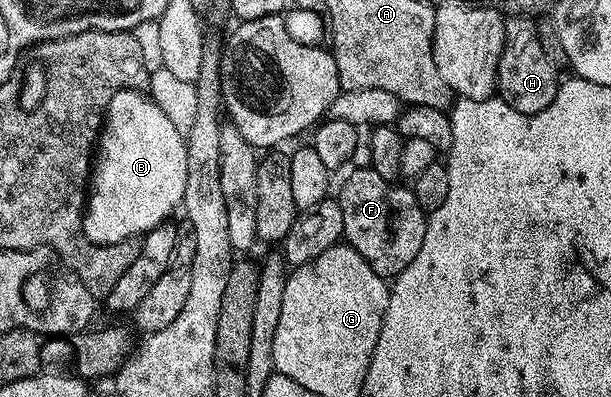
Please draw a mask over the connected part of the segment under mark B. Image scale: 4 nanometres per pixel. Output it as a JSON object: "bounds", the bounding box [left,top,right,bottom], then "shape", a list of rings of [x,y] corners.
{"bounds":[82,90,186,244],"shape":[[[138,90],[118,92],[106,110],[105,124],[96,144],[96,159],[92,164],[92,175],[88,180],[88,195],[84,200],[82,235],[94,244],[115,244],[129,240],[163,223],[166,204],[162,201],[165,188],[179,187],[186,174],[186,145],[183,137],[164,118],[164,110],[156,106],[149,95]]]}

